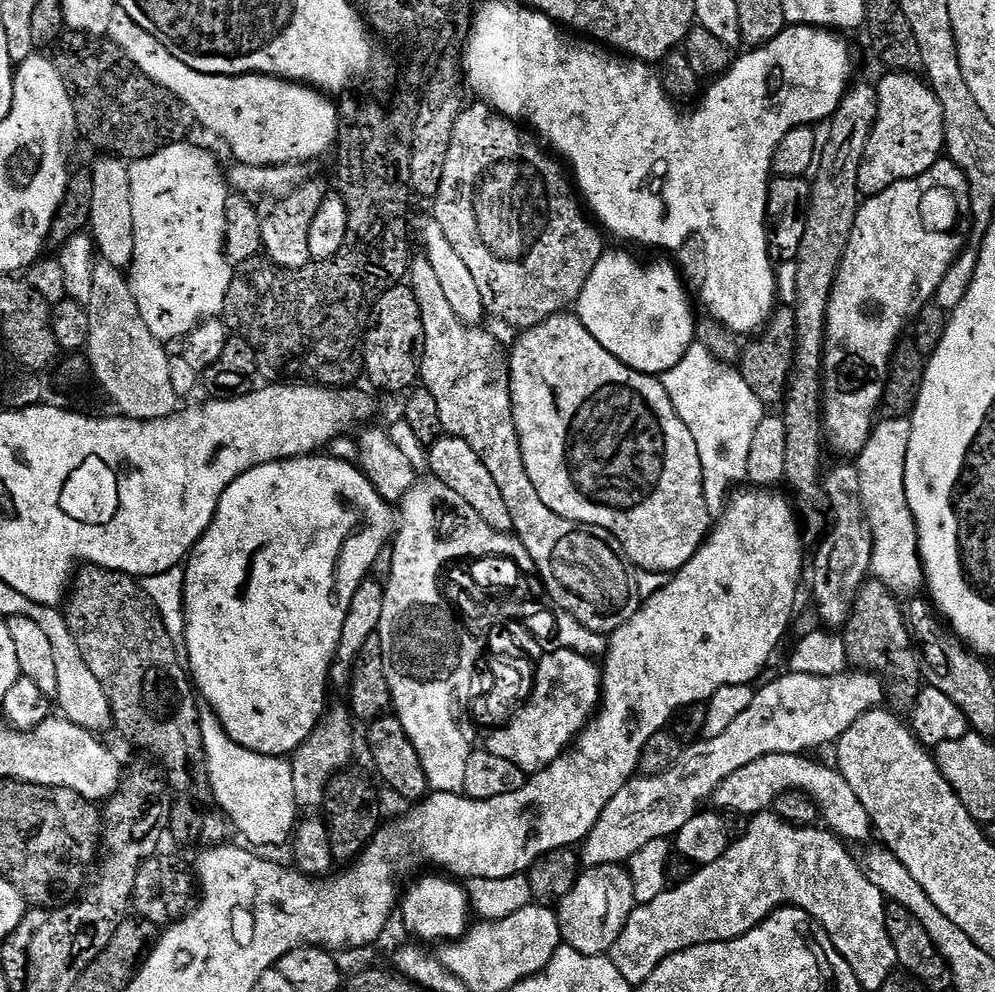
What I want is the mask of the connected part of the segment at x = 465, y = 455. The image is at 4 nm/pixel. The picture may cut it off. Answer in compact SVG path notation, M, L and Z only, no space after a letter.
M447 434L441 437L441 440L433 442L432 448L430 444L427 449L427 467L432 468L431 475L460 495L492 528L503 534L511 533L513 526L510 506L506 498L502 498L502 490L498 490L494 474L490 474L482 458L461 437Z

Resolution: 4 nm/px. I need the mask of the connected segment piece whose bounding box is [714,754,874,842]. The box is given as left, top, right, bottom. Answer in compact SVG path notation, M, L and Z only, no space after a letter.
M770 754L750 762L750 766L742 766L742 770L734 770L726 782L718 786L714 797L717 809L729 808L732 812L748 812L747 814L759 814L771 809L779 796L793 790L803 792L813 797L818 805L819 815L823 823L841 841L864 840L868 835L873 835L872 820L868 817L866 806L854 794L850 782L841 776L835 767L827 768L816 760L808 760L807 755L801 754Z

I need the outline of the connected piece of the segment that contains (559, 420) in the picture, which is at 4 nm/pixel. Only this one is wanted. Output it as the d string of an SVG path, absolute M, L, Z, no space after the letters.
M575 315L550 316L541 324L535 324L532 328L524 328L521 333L516 340L516 345L511 345L510 348L513 420L516 423L520 439L520 453L524 455L524 465L528 471L528 477L534 482L542 502L546 502L546 506L550 506L550 510L554 510L554 514L558 514L562 518L573 520L579 524L597 524L600 528L610 530L610 534L614 534L614 538L618 538L622 542L632 540L630 560L637 569L675 574L682 566L686 566L686 562L690 562L690 558L694 558L694 554L704 542L704 537L708 535L710 505L707 496L704 495L702 462L698 458L698 446L694 446L694 438L690 434L686 422L682 422L682 418L678 418L663 383L655 375L635 372L619 361L614 354L608 353Z

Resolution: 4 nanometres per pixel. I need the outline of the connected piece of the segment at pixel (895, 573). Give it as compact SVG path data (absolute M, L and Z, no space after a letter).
M896 414L873 427L868 444L858 454L858 467L864 507L868 509L868 524L872 527L872 571L892 595L908 602L925 587L924 564L920 560L920 547L916 533L916 520L912 517L910 502L906 498L906 454L912 433L911 419Z

